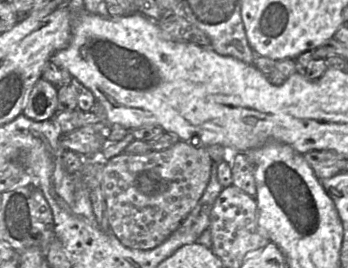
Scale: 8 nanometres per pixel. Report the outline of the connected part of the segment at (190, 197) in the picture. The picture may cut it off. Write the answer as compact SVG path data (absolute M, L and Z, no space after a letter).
M178 141L168 149L145 154L122 153L109 159L103 169L101 188L107 203L110 229L132 249L153 249L162 244L184 221L204 194L210 181L213 160L199 142Z

